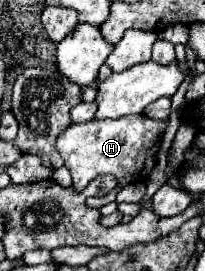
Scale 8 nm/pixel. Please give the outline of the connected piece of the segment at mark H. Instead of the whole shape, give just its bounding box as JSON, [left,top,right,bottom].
[55,114,161,208]

